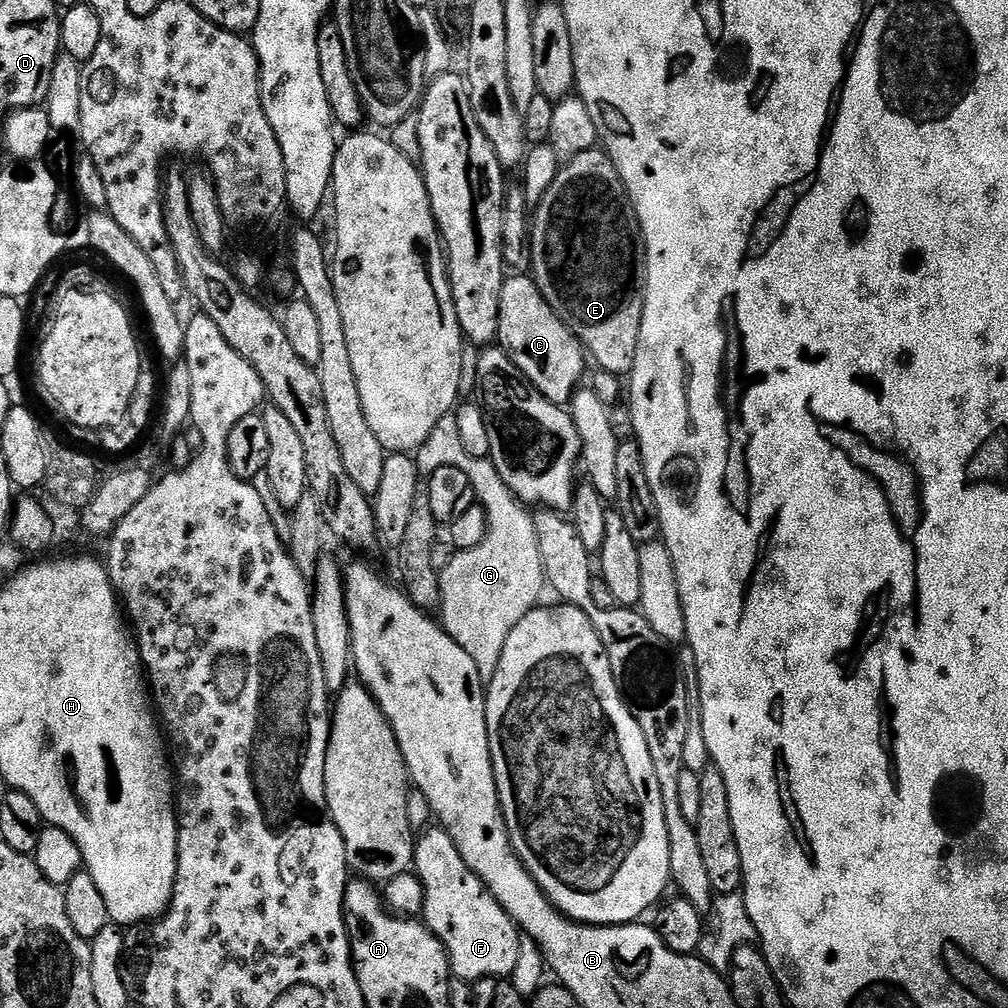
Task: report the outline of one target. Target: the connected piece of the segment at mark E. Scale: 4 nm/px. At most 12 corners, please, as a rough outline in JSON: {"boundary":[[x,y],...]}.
{"boundary":[[607,152],[563,161],[531,275],[597,369],[644,317],[636,211]]}

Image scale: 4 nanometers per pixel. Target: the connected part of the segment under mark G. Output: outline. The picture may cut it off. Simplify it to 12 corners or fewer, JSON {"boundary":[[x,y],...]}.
{"boundary":[[455,414],[414,453],[478,489],[486,538],[440,573],[439,619],[494,678],[546,592],[532,512]]}

